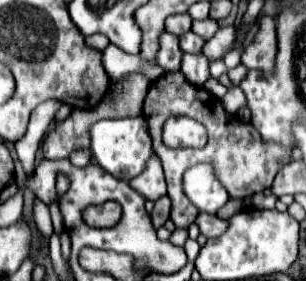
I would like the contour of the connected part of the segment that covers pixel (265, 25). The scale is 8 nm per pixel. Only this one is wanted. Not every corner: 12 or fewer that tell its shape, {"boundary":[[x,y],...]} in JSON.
{"boundary":[[262,16],[242,52],[246,68],[270,72],[276,56],[274,18]]}

